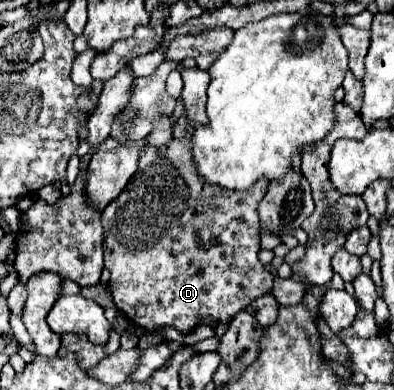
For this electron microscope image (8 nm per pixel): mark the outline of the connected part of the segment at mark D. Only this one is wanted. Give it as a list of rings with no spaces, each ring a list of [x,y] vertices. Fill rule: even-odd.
[[[190,126],[186,128],[184,138],[172,140],[166,146],[160,146],[160,148],[148,146],[148,148],[144,148],[142,154],[140,154],[140,166],[138,166],[136,174],[130,178],[130,182],[124,188],[124,192],[116,200],[112,200],[104,208],[104,212],[102,212],[102,226],[104,226],[104,266],[110,270],[108,290],[112,292],[116,308],[126,314],[128,322],[132,326],[140,326],[140,328],[146,328],[146,330],[154,330],[158,326],[176,326],[180,332],[186,334],[190,328],[196,326],[196,320],[200,316],[214,316],[220,322],[226,322],[232,316],[236,316],[242,308],[246,308],[250,302],[254,302],[262,294],[270,292],[272,290],[272,282],[274,282],[274,276],[258,260],[258,252],[260,252],[260,226],[258,226],[256,206],[262,200],[262,196],[266,194],[266,188],[268,188],[266,180],[260,180],[258,184],[254,184],[246,192],[230,192],[230,190],[222,190],[218,186],[204,184],[202,178],[198,178],[194,162],[192,162],[188,130],[190,130]]]

